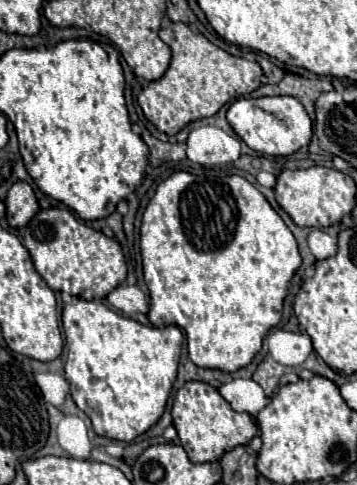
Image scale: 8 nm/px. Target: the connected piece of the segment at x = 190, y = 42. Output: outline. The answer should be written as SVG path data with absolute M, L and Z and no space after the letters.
M176 22L160 30L160 38L172 48L172 62L166 74L150 82L138 96L146 118L164 134L178 134L186 124L214 116L226 102L246 96L260 88L262 68L258 62L232 56L214 46L206 36L190 30L188 24Z

